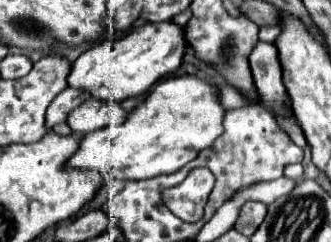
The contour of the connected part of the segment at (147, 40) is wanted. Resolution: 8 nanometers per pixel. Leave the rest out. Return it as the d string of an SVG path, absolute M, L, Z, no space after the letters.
M159 22L159 24L145 24L131 34L115 40L105 40L89 50L85 50L71 66L71 74L67 84L71 88L79 88L89 98L95 100L113 100L123 102L127 98L141 96L151 90L157 80L173 74L183 60L185 52L185 36L183 28L175 26L173 22Z

